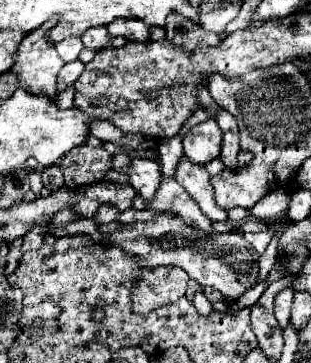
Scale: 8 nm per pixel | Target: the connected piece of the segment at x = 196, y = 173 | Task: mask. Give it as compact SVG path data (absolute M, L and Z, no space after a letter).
M181 157L181 163L177 167L177 181L189 191L189 195L197 201L201 211L211 221L227 221L227 211L219 207L213 199L213 185L211 175L203 165L191 163L187 157Z

